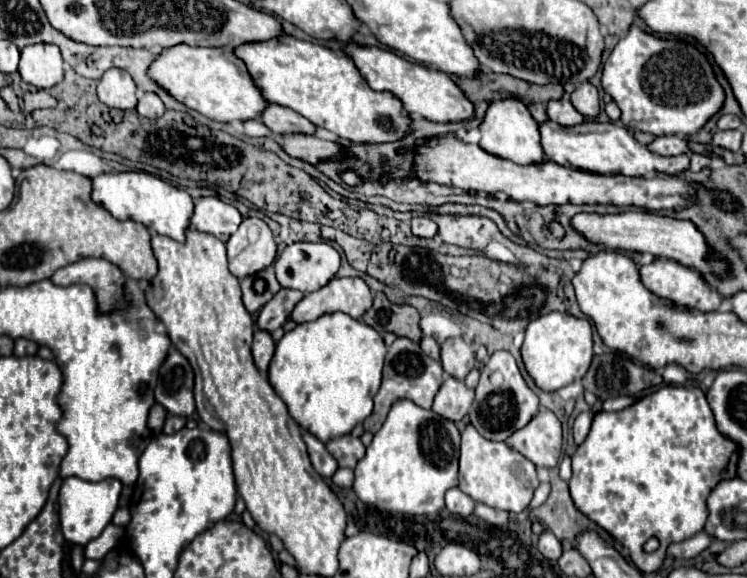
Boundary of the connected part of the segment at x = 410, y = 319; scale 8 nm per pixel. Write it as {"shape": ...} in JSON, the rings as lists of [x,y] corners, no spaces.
{"shape":[[[376,293],[372,307],[364,313],[362,321],[370,327],[374,327],[380,335],[394,333],[398,337],[408,337],[414,343],[420,343],[422,331],[420,331],[420,315],[410,305],[394,305],[386,299],[384,293]]]}

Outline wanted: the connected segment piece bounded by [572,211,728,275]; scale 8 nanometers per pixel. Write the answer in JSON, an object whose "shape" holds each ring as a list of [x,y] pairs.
{"shape":[[[628,211],[618,215],[594,215],[594,213],[578,213],[572,219],[572,225],[576,231],[580,231],[588,241],[602,243],[608,249],[620,249],[620,251],[640,251],[640,253],[652,253],[656,257],[678,261],[686,267],[692,267],[700,271],[702,275],[728,275],[726,261],[708,261],[710,247],[704,239],[704,235],[696,229],[692,221],[676,221],[670,217],[662,217],[648,211]]]}

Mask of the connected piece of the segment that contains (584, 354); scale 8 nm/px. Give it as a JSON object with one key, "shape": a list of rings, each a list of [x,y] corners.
{"shape":[[[548,313],[534,319],[526,327],[522,343],[522,361],[536,387],[542,391],[558,391],[586,375],[592,361],[592,327],[588,319],[578,319],[568,313]]]}

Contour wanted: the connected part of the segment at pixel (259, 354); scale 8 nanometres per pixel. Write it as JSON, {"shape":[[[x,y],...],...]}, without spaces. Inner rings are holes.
{"shape":[[[256,329],[254,331],[254,343],[252,343],[252,355],[254,355],[254,363],[260,369],[262,375],[266,375],[268,371],[268,363],[274,357],[274,341],[270,337],[268,331]]]}

